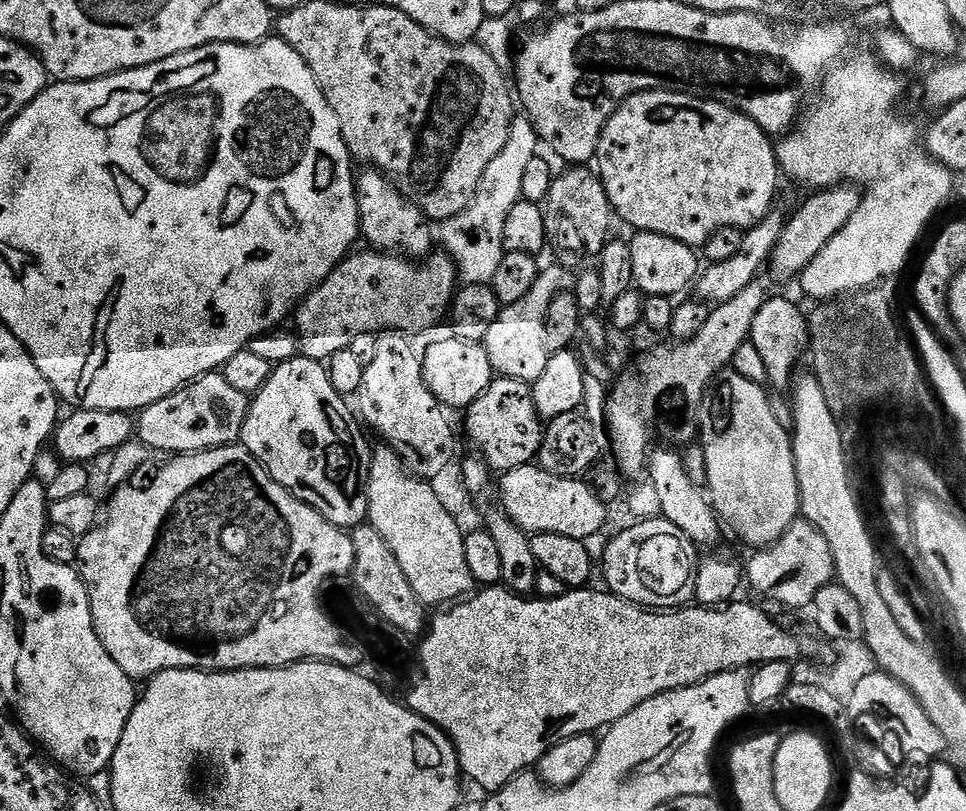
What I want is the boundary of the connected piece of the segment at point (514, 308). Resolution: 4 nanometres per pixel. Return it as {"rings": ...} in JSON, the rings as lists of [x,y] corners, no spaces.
{"rings":[[[560,264],[541,267],[534,286],[526,293],[526,298],[518,298],[518,302],[501,307],[494,326],[483,338],[486,354],[490,354],[493,373],[497,377],[505,376],[521,380],[527,384],[535,384],[542,374],[546,374],[546,362],[550,349],[546,342],[546,310],[550,310],[550,302],[554,302],[557,292],[571,292],[576,286],[576,276],[568,268]]]}

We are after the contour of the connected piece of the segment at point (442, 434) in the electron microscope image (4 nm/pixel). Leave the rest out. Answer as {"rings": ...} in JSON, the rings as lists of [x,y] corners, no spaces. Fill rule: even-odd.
{"rings":[[[387,331],[380,336],[380,341],[378,342],[378,355],[374,358],[374,362],[370,362],[366,365],[364,373],[362,374],[362,386],[360,387],[360,391],[358,393],[358,401],[360,400],[360,408],[358,404],[358,416],[361,421],[373,433],[374,431],[377,432],[378,435],[381,436],[383,443],[387,445],[387,447],[394,449],[398,454],[398,458],[404,464],[405,468],[408,469],[412,475],[417,476],[420,480],[427,480],[429,482],[435,481],[435,476],[440,476],[443,474],[444,471],[447,470],[448,467],[451,466],[452,463],[455,465],[457,463],[456,460],[456,428],[452,425],[452,420],[450,417],[449,409],[445,408],[443,402],[432,393],[430,386],[424,380],[424,361],[422,359],[421,353],[418,351],[416,352],[416,348],[414,345],[411,344],[409,337],[405,335],[403,332],[394,332],[394,331]]]}

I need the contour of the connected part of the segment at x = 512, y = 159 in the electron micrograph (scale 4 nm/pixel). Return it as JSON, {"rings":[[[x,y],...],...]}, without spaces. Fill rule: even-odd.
{"rings":[[[515,115],[512,119],[510,138],[501,153],[486,168],[471,206],[441,225],[445,244],[443,247],[456,261],[458,276],[463,285],[492,282],[505,253],[502,233],[506,217],[522,198],[523,171],[527,169],[532,157],[539,153],[538,146],[540,147],[540,139],[533,124],[529,122],[527,116]]]}

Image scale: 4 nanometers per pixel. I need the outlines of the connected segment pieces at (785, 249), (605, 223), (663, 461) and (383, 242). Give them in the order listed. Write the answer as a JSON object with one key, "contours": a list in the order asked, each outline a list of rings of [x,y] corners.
{"contours":[[[[856,186],[813,191],[809,195],[812,197],[792,217],[789,215],[784,223],[782,234],[772,251],[770,269],[772,268],[773,274],[780,280],[795,281],[806,270],[806,266],[810,266],[810,262],[814,262],[814,258],[822,254],[830,238],[834,238],[834,234],[838,234],[838,230],[842,230],[842,226],[850,222],[852,215],[860,211],[861,195],[861,189]]],[[[572,166],[553,179],[544,206],[544,221],[551,247],[562,252],[580,252],[585,244],[592,255],[599,255],[607,244],[614,213],[599,175],[586,166]]],[[[659,448],[651,453],[646,466],[646,476],[652,480],[659,493],[662,505],[661,517],[674,522],[674,526],[678,526],[678,530],[686,533],[697,546],[718,543],[722,521],[716,515],[709,493],[701,485],[690,482],[690,474],[686,474],[684,458],[679,451],[671,452],[668,448]]],[[[364,170],[356,181],[356,197],[360,211],[360,231],[376,250],[405,252],[410,256],[424,256],[432,249],[432,232],[427,228],[426,217],[415,208],[400,191],[388,181],[383,172]]]]}

